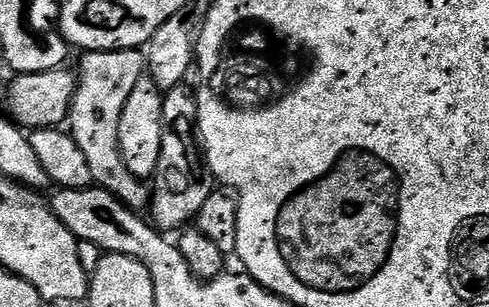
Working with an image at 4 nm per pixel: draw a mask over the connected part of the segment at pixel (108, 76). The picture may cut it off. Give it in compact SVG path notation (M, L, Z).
M140 49L135 51L86 51L79 57L81 58L80 71L75 72L76 92L68 109L67 130L72 140L78 145L78 149L82 149L82 157L86 157L86 165L90 165L93 184L101 187L103 191L109 191L114 197L118 197L118 201L125 203L131 211L143 212L150 203L150 187L145 180L134 177L122 161L122 153L118 145L118 121L122 117L122 109L126 109L126 101L130 93L134 93L134 85L138 85L138 81L145 78L145 52Z

